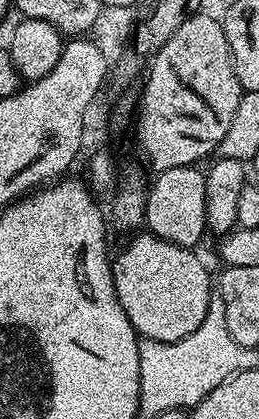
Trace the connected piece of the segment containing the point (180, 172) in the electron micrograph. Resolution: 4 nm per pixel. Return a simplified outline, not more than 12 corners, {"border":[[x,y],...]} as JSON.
{"border":[[158,171],[145,192],[148,234],[196,248],[207,235],[205,171]]}

